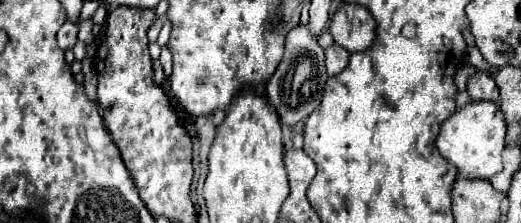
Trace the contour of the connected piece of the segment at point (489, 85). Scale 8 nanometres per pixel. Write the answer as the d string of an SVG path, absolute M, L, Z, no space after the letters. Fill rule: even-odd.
M478 71L470 81L468 81L468 95L472 101L492 101L492 103L500 103L500 95L498 95L498 87L494 83L494 79L490 75L486 75L484 71Z

